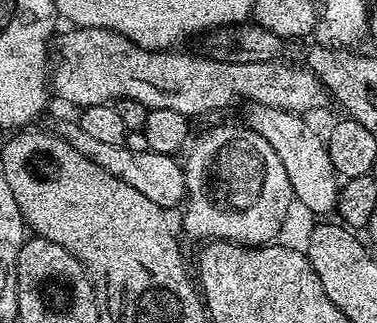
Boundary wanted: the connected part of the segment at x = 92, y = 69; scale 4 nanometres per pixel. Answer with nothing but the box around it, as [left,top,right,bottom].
[52,27,328,117]

